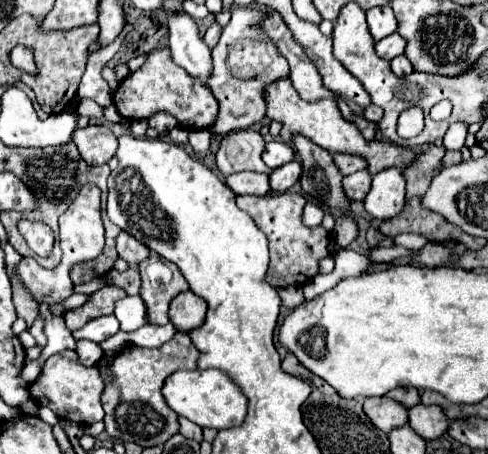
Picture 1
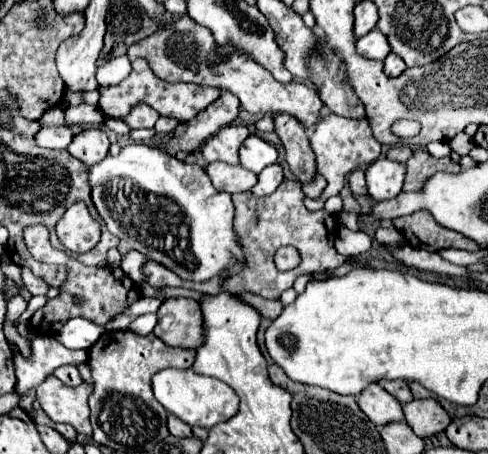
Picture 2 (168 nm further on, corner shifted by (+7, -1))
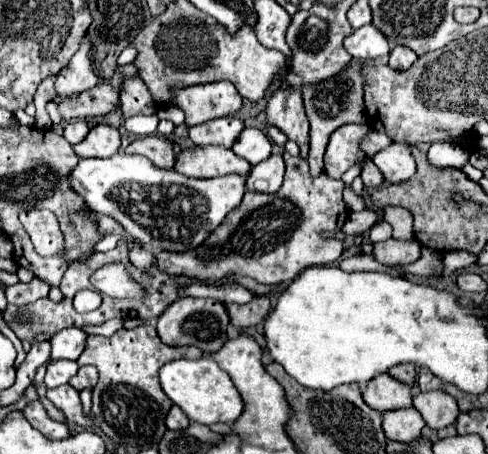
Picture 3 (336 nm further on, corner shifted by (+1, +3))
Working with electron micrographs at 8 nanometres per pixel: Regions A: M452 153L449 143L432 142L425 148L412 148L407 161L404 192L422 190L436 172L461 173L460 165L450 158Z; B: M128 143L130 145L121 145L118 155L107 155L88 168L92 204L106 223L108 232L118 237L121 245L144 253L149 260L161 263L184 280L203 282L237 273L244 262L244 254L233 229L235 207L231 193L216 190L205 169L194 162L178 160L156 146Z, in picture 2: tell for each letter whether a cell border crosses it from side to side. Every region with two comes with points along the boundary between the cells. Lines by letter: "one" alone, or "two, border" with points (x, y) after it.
A: two, border (424, 149), (436, 159), (449, 158)
B: one

